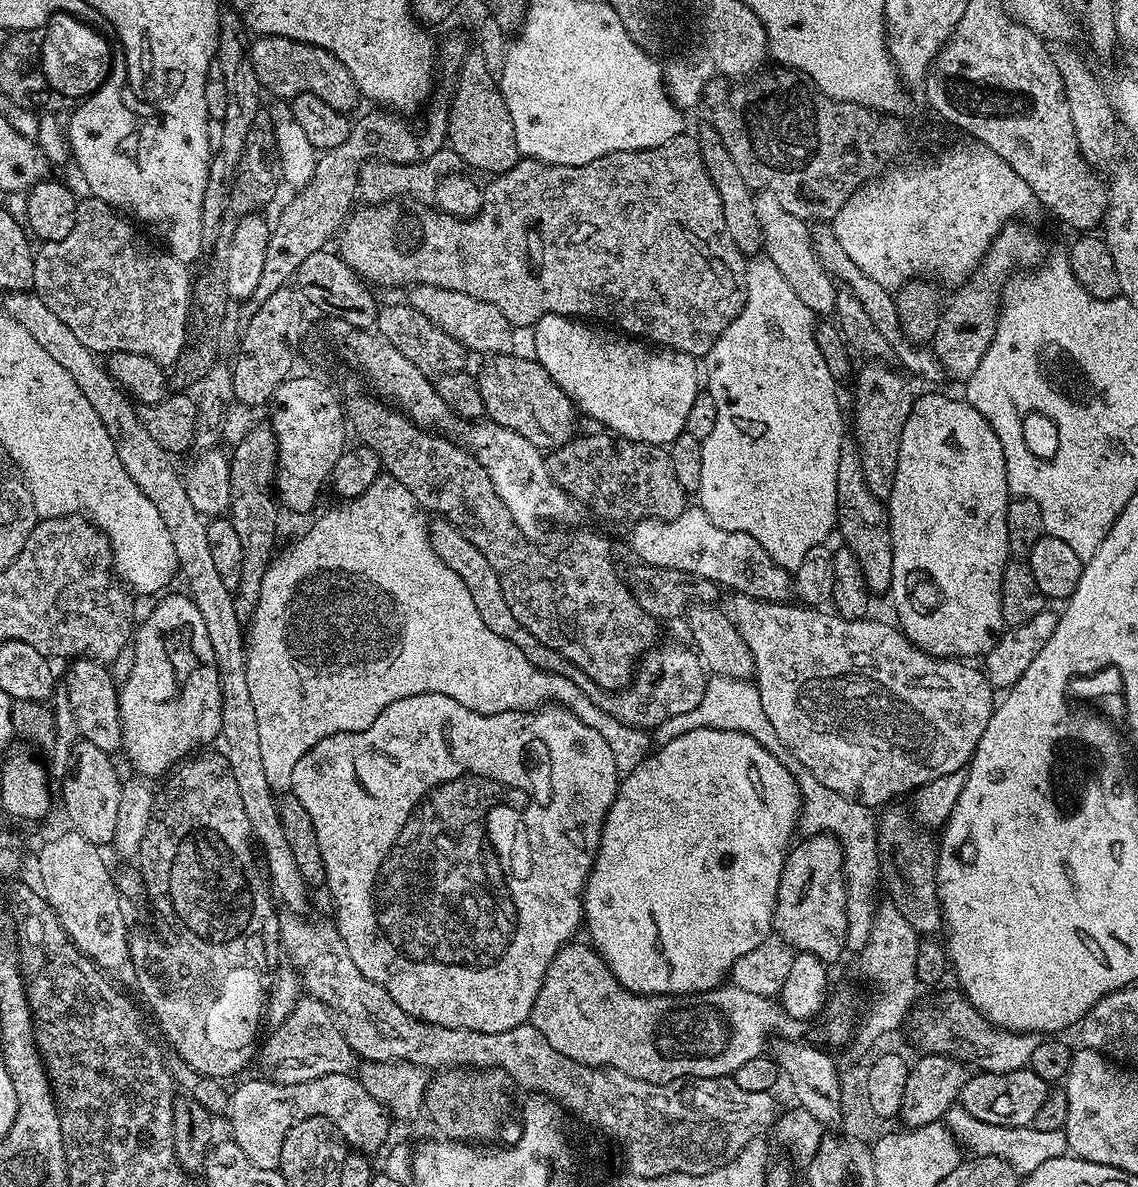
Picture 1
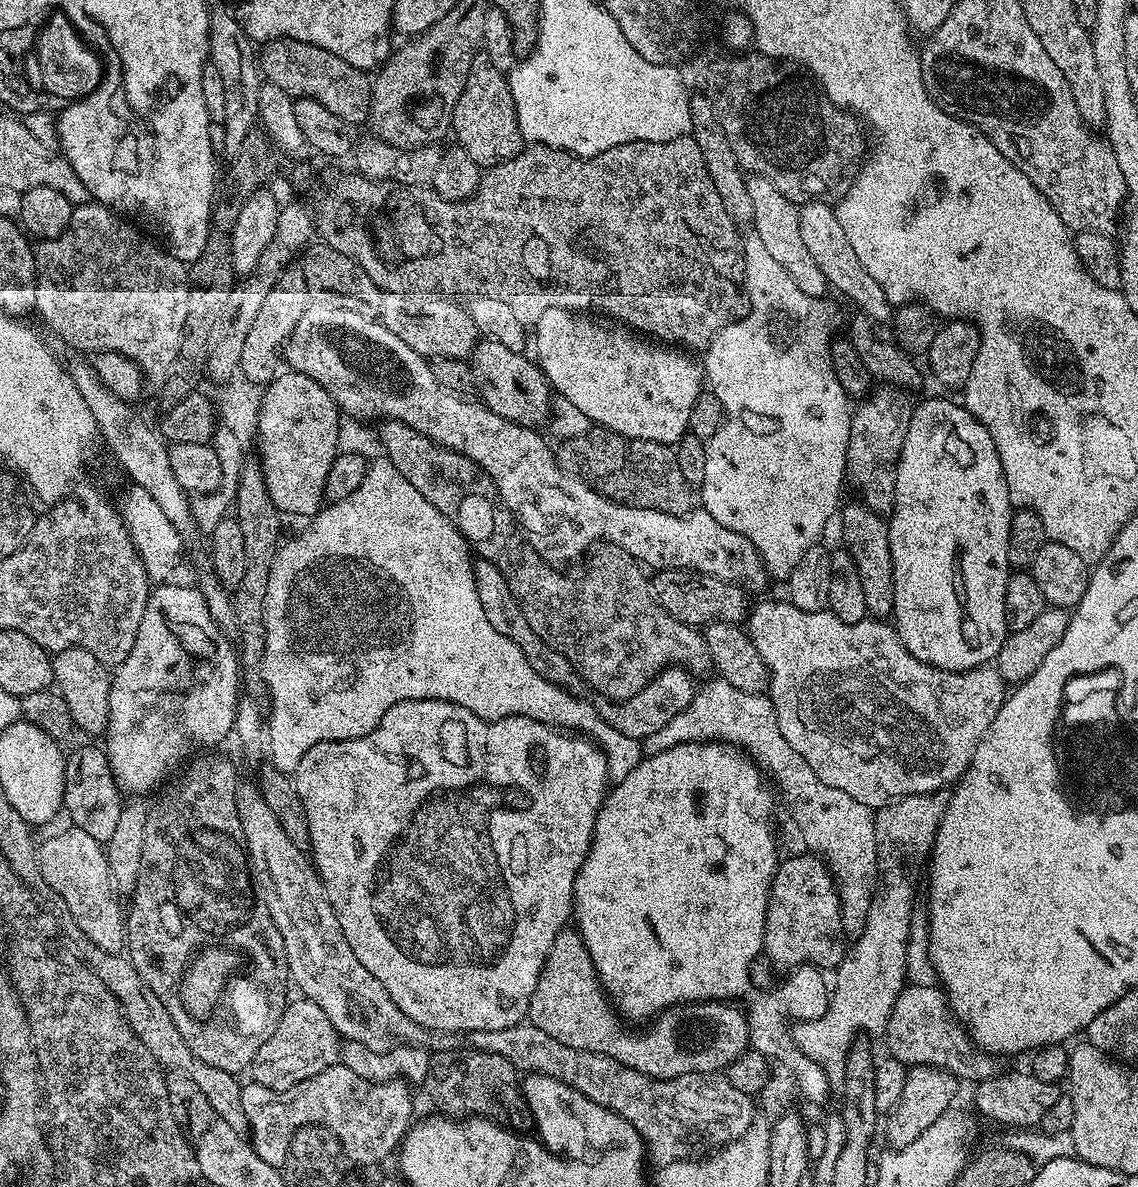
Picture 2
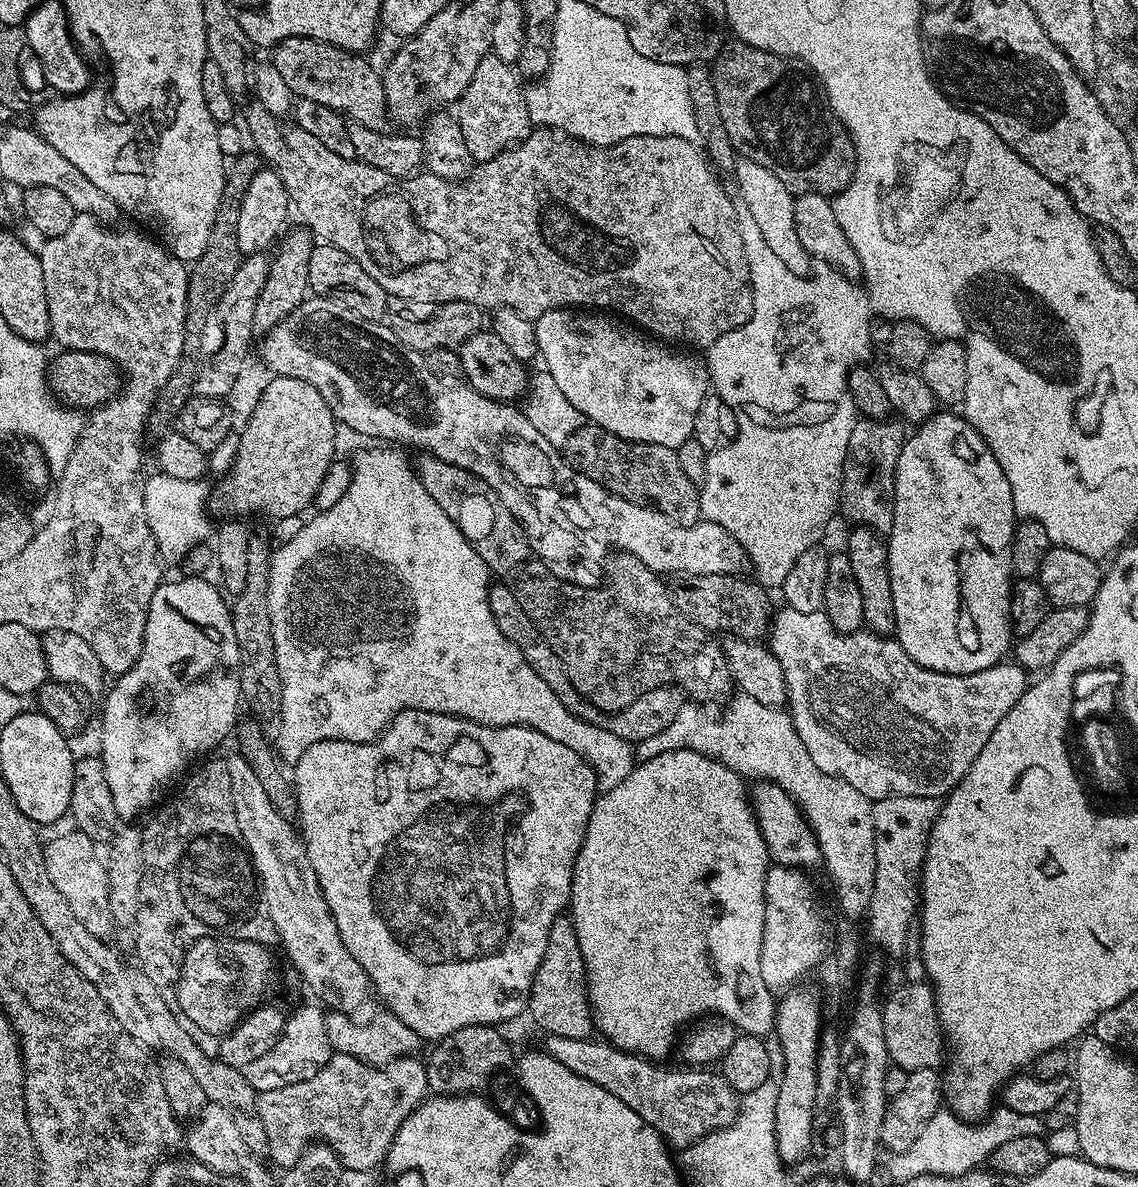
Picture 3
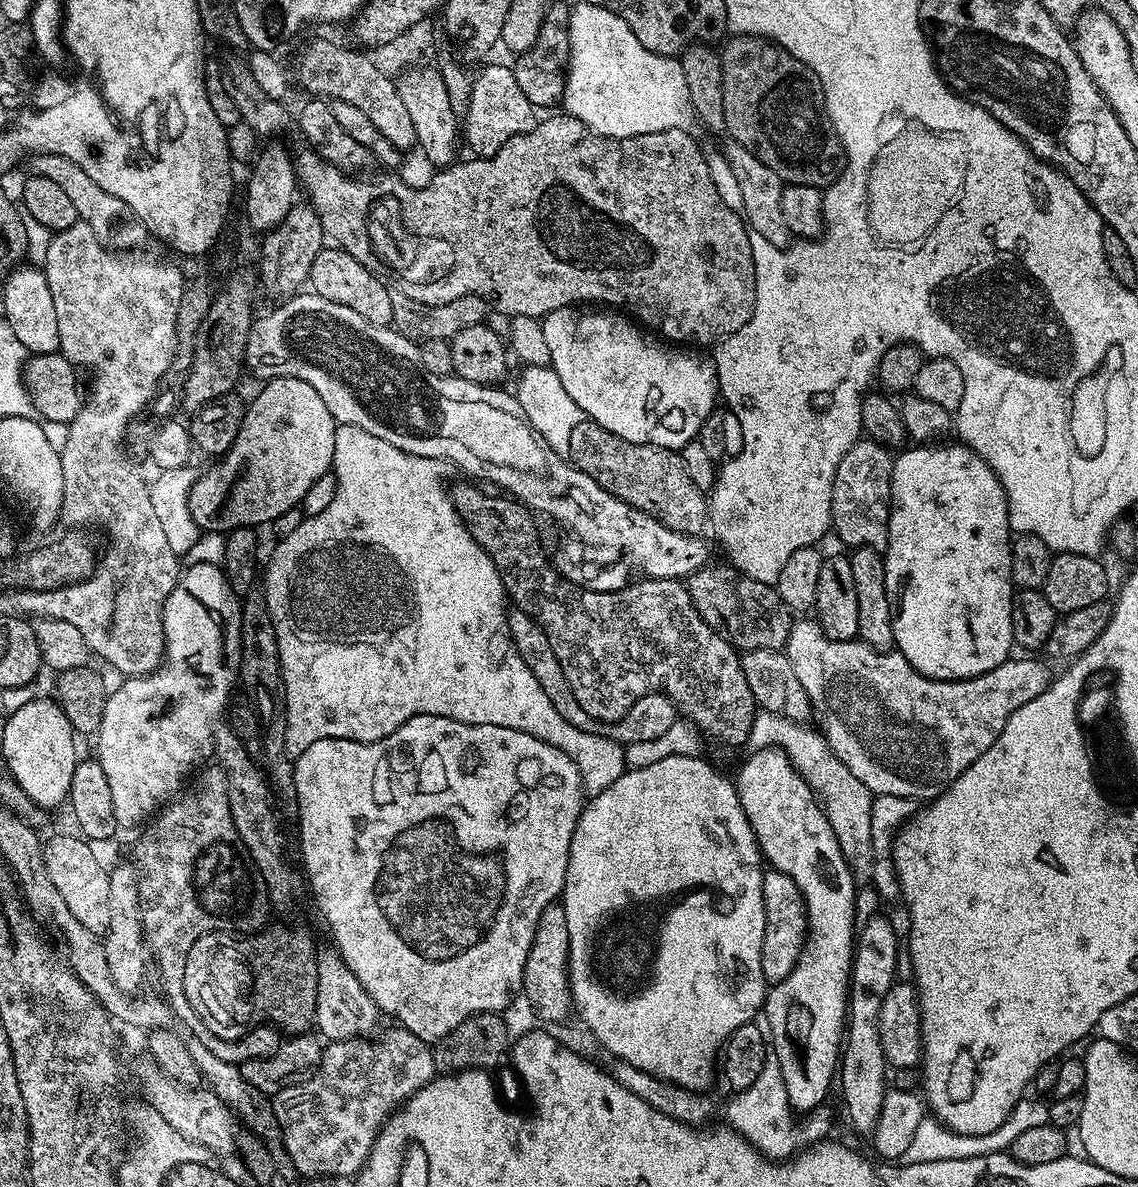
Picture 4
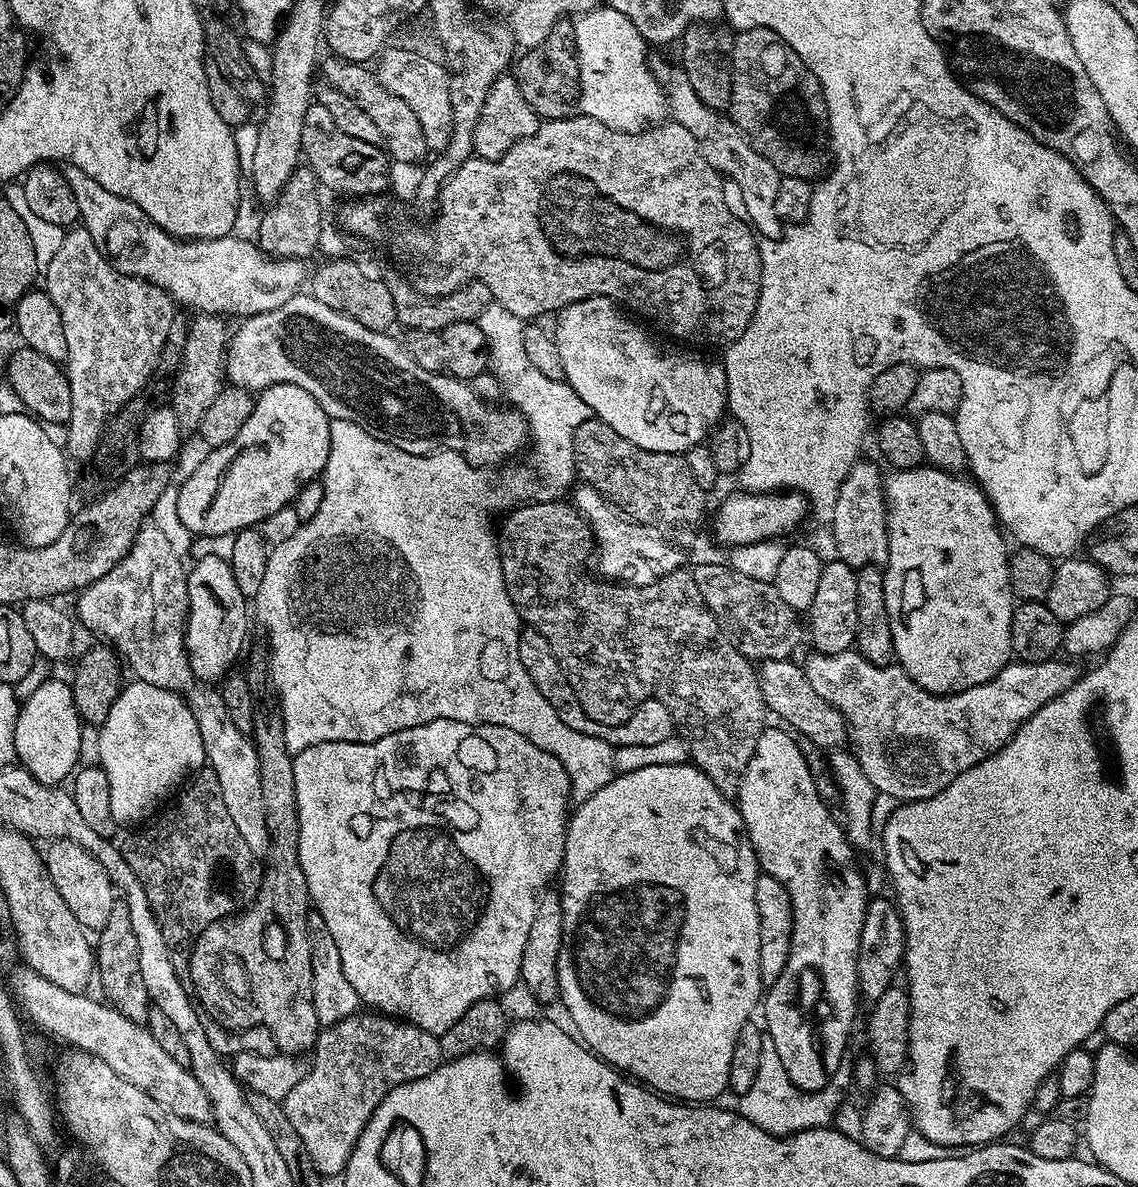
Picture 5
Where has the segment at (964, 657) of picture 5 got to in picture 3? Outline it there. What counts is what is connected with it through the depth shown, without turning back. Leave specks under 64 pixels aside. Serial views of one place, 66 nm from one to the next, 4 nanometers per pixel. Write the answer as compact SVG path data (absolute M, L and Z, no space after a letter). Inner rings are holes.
M940 410L932 415L915 429L905 439L904 445L898 454L898 466L896 467L896 481L894 482L894 522L892 531L887 533L888 545L888 569L890 570L890 594L894 594L894 618L896 630L894 638L918 662L918 666L926 666L926 670L938 670L942 674L974 674L978 670L986 670L990 666L1001 663L1004 656L1009 655L1010 645L1014 640L1012 631L1012 615L1010 614L1010 602L1012 601L1012 585L1014 573L1012 559L1010 558L1010 546L1012 535L1018 523L1018 517L1014 510L1014 494L1010 494L1010 482L1006 482L1006 474L1002 466L998 466L998 458L986 446L986 442L972 427L963 415L956 416L952 410Z

